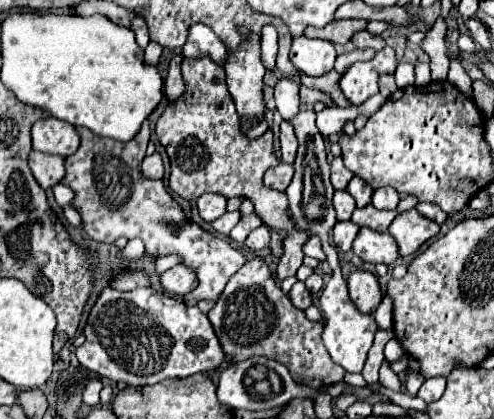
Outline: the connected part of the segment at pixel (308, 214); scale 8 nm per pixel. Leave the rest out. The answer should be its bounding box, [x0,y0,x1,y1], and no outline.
[285,108,339,270]

